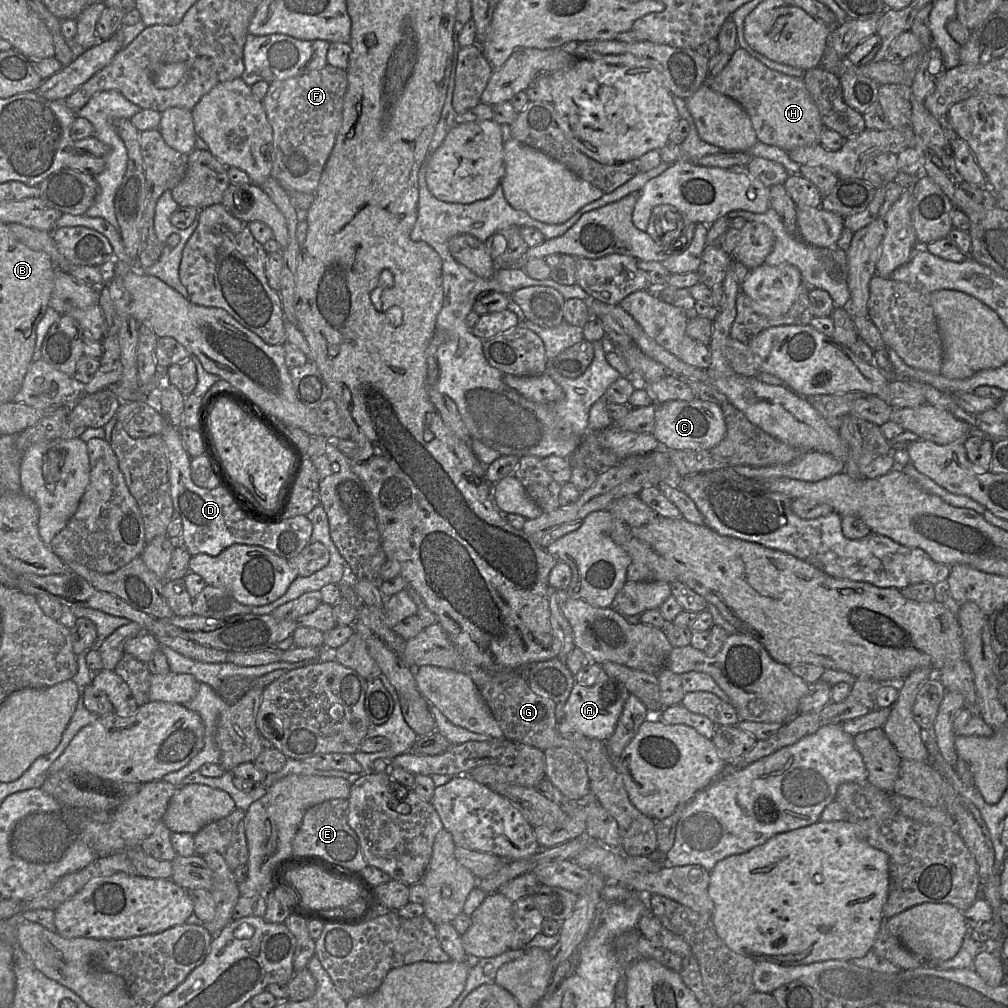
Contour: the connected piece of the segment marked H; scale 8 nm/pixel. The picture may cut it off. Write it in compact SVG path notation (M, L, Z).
M738 47L721 72L704 84L737 101L749 115L759 141L785 151L820 144L825 128L804 79L772 70Z

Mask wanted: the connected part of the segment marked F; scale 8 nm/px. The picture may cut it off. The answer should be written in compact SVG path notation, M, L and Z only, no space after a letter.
M327 64L307 74L274 81L261 101L273 132L271 177L286 191L315 192L341 124L346 70Z

